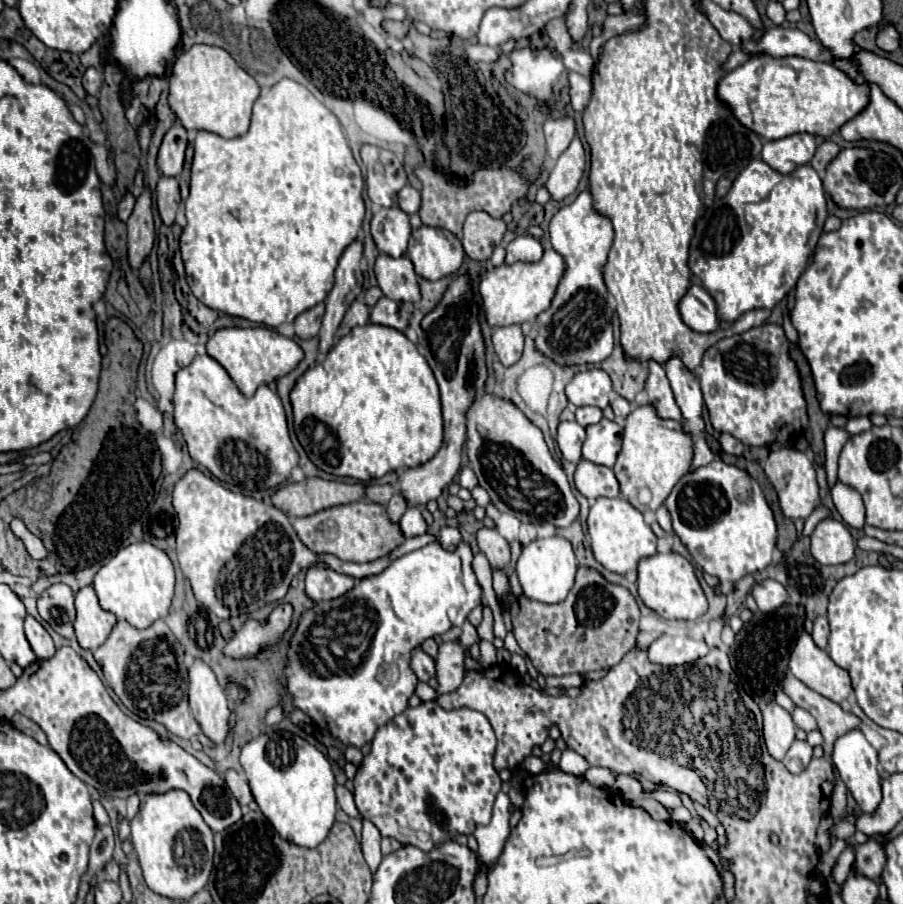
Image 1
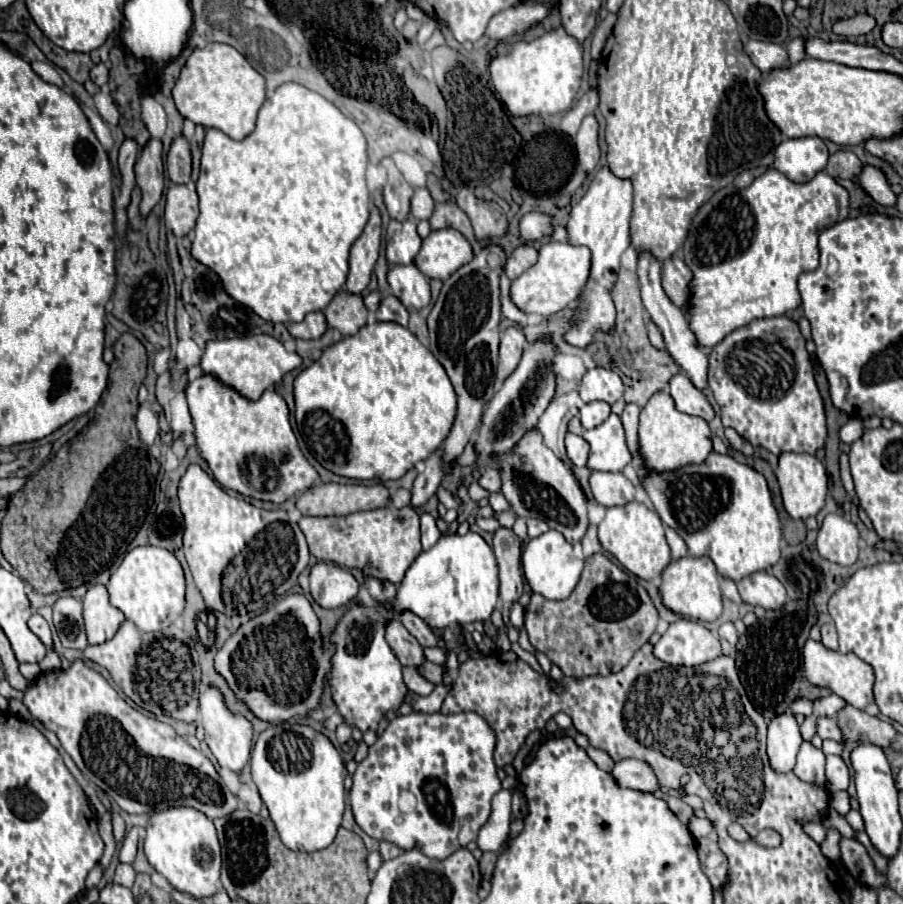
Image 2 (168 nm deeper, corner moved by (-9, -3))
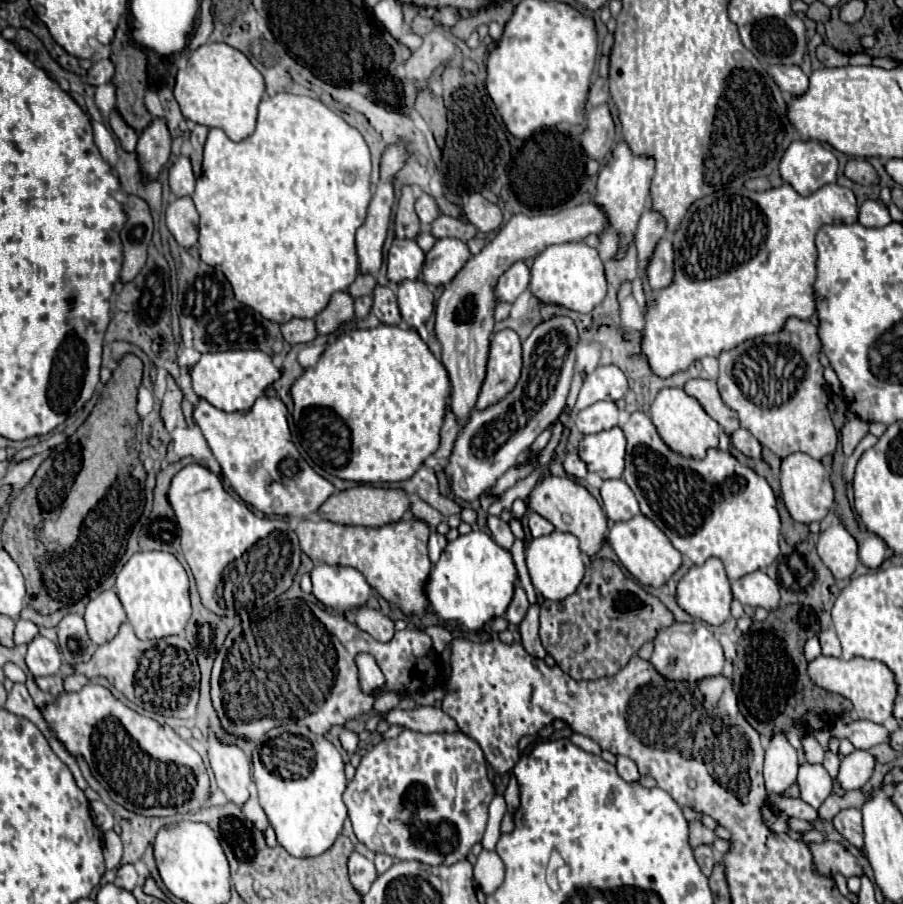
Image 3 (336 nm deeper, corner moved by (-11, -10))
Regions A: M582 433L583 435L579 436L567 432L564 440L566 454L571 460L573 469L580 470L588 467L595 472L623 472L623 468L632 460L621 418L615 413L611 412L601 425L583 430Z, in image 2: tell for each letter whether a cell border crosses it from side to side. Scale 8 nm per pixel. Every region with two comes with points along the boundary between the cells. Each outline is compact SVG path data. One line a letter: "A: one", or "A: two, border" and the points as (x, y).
A: two, border (582, 435), (582, 438), (589, 445), (586, 466)

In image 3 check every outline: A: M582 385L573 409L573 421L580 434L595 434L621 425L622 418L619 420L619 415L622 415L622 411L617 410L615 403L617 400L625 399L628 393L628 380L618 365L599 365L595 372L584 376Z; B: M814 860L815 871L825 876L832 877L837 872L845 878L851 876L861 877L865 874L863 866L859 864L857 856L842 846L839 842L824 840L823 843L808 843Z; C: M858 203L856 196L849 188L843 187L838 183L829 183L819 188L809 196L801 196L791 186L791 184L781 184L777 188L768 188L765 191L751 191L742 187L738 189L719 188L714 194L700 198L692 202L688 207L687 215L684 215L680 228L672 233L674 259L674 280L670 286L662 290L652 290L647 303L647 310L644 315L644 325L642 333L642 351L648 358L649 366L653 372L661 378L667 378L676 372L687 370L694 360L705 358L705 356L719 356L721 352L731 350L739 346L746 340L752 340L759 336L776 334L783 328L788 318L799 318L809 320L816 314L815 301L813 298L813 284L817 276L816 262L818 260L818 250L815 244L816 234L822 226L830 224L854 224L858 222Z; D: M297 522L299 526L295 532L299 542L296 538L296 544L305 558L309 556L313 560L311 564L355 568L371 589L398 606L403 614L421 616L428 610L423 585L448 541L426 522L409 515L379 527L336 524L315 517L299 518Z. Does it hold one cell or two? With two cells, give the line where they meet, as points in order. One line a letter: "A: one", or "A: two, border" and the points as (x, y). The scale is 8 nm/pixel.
A: two, border (615, 402), (607, 399), (595, 401), (574, 414)
B: one
C: one
D: two, border (431, 529), (427, 539), (427, 555), (432, 564)

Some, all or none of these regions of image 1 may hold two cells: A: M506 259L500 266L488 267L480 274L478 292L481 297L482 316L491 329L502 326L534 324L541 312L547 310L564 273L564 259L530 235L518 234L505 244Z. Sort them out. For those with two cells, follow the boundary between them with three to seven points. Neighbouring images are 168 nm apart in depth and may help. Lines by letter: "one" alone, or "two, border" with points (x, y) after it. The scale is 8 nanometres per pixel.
A: two, border (545, 246), (541, 258), (535, 262), (504, 263)

